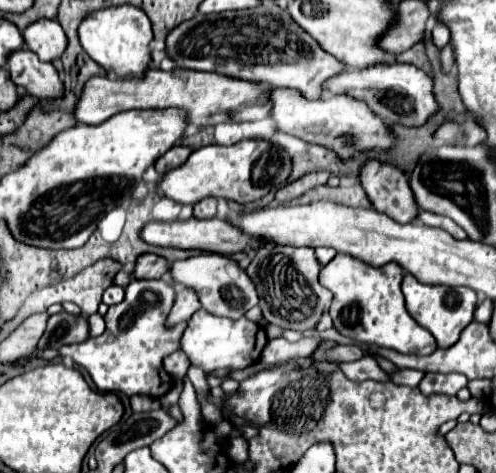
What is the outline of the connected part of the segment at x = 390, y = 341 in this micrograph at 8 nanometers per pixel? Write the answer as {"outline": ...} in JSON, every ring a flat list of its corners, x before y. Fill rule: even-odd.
{"outline":[[337,254,327,266,323,266,319,282,333,292,333,304,329,314,337,332,359,344,371,344,381,348,393,348,401,354,429,356,437,342,429,330,419,326,407,312,401,294,403,268,397,262,389,262,381,268,373,268,353,256]]}

